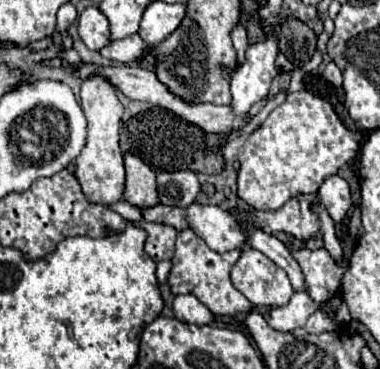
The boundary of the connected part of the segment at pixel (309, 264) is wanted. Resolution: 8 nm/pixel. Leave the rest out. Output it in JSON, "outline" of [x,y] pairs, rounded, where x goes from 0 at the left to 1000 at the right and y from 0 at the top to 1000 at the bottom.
{"outline":[[[763,653],[753,659],[753,669],[795,729],[805,794],[816,799],[821,816],[853,821],[895,794],[900,751],[916,734],[911,702],[889,713],[853,669],[847,675],[811,675],[811,669],[784,675]]]}

